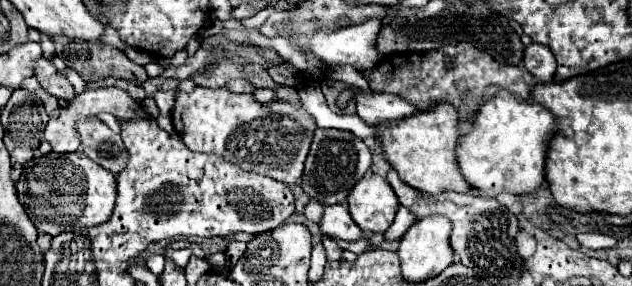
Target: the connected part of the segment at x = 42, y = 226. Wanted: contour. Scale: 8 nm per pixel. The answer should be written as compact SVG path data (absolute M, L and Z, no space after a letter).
M81 151L65 155L47 153L23 165L17 193L33 225L41 233L59 235L63 231L105 223L115 207L117 183L113 173L99 167Z

